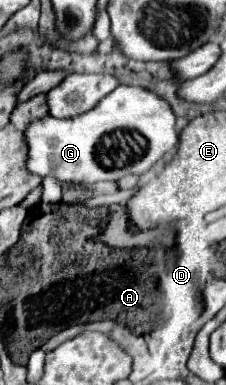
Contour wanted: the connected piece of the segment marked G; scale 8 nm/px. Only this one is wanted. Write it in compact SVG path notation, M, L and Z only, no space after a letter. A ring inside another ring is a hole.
M118 86L82 116L68 120L46 116L30 122L24 130L28 148L26 168L40 178L52 176L76 184L118 182L126 174L140 178L176 148L178 132L174 122L176 118L170 106L154 92L138 86ZM140 136L146 142L140 142Z

